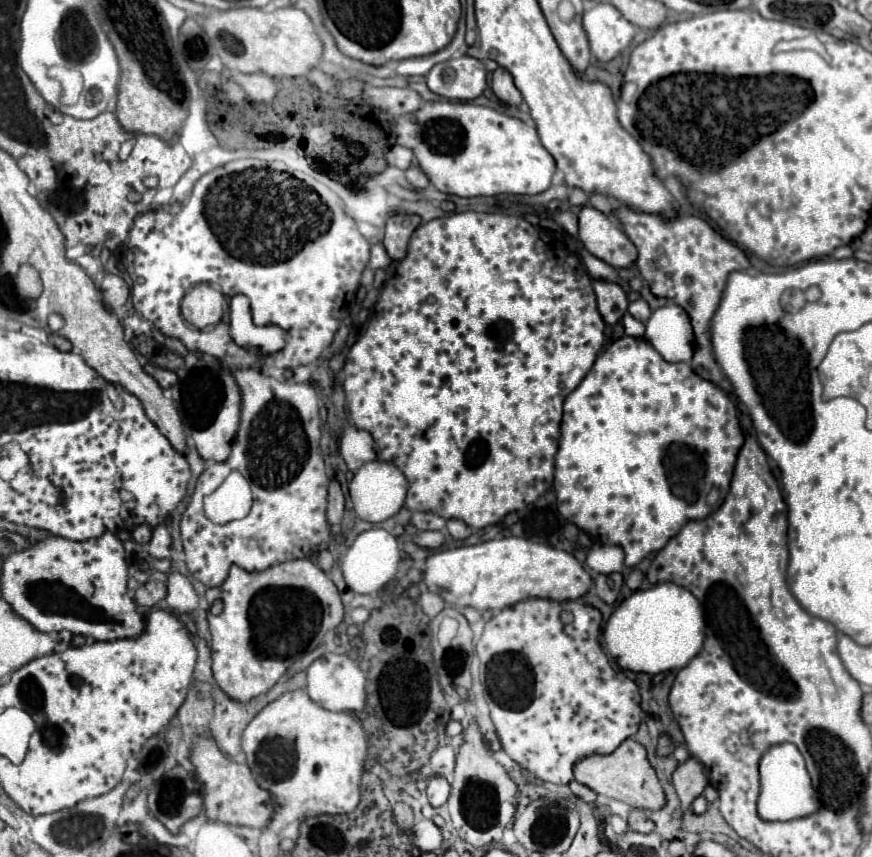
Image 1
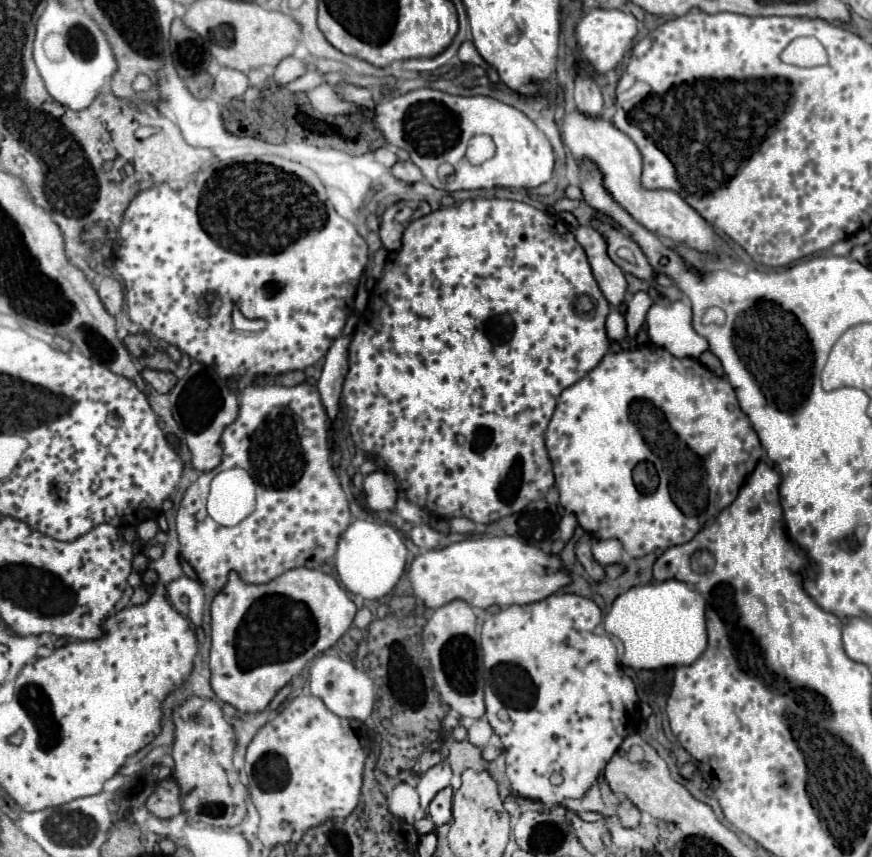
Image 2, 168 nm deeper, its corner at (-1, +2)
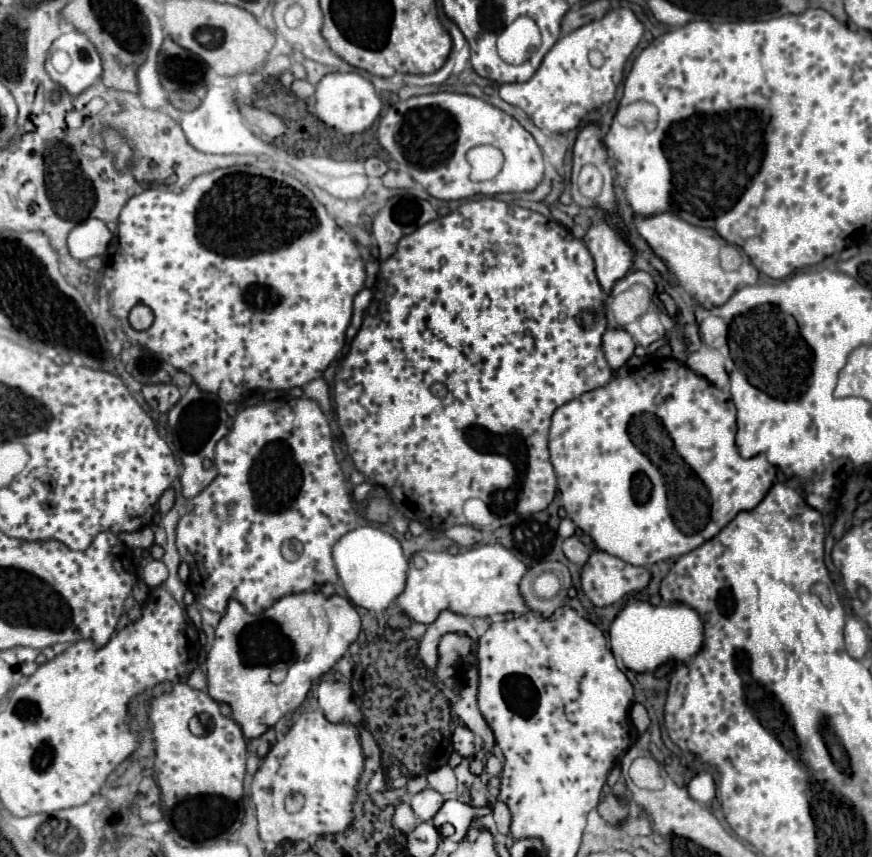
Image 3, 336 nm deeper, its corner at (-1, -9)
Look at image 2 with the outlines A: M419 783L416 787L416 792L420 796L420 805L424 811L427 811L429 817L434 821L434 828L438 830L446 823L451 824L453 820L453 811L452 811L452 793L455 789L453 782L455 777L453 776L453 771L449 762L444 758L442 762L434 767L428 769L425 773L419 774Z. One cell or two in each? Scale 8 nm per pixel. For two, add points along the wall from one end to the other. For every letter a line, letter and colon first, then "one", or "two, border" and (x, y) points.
A: two, border (452, 785), (442, 788), (431, 799), (427, 810)

